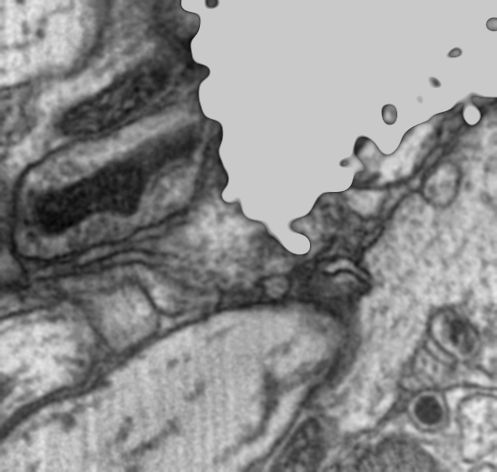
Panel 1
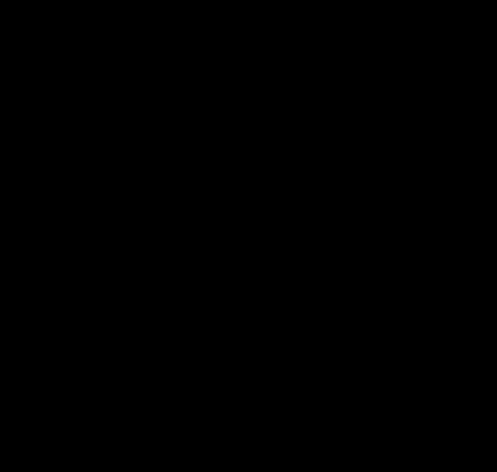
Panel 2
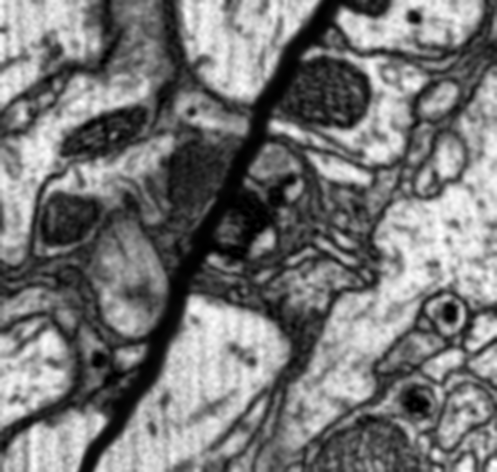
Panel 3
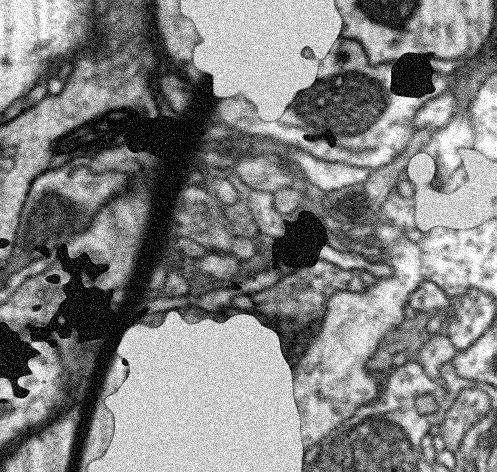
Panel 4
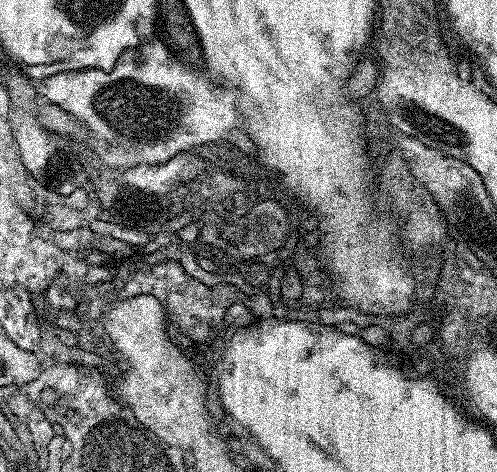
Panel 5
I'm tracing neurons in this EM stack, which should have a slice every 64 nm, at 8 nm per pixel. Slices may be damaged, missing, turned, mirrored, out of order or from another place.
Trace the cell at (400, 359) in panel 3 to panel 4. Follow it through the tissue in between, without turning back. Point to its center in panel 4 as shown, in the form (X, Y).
(408, 337)

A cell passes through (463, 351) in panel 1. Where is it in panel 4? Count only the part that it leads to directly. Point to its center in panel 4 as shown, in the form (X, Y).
(428, 297)

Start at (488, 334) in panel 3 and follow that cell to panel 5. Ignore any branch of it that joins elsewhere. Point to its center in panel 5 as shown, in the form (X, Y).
(13, 305)

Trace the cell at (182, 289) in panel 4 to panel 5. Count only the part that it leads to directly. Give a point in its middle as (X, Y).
(292, 284)

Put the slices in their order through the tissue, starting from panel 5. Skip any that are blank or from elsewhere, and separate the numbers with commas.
5, 4, 3, 1

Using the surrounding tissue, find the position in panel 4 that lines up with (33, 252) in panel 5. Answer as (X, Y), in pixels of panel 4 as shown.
(450, 247)

